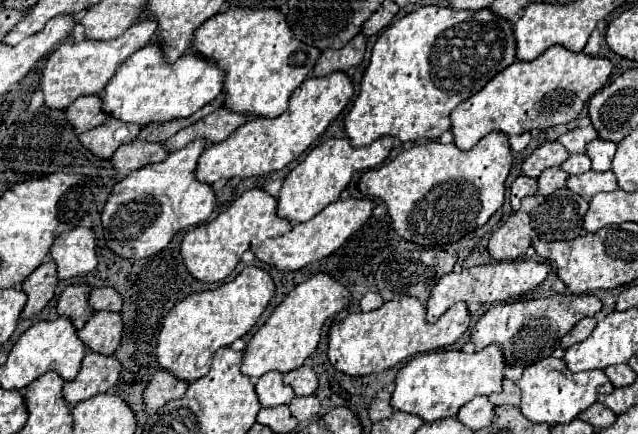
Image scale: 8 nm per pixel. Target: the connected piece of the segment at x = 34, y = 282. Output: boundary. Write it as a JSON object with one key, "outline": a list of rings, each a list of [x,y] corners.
{"outline":[[[51,260],[41,264],[31,276],[27,276],[27,280],[23,282],[21,288],[23,288],[23,292],[27,292],[29,300],[27,300],[21,316],[31,318],[37,312],[41,312],[49,304],[49,300],[53,298],[57,282],[59,282],[57,266]]]}

